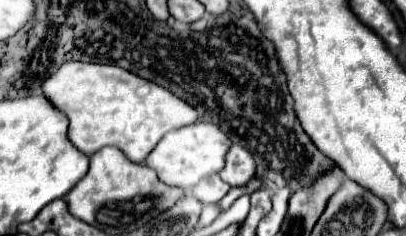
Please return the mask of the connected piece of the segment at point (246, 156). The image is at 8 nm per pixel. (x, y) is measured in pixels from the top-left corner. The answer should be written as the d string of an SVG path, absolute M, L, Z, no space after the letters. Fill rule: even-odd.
M233 144L229 148L225 166L219 172L219 176L225 178L225 182L231 186L243 186L255 176L255 160L251 158L251 154L245 148Z

